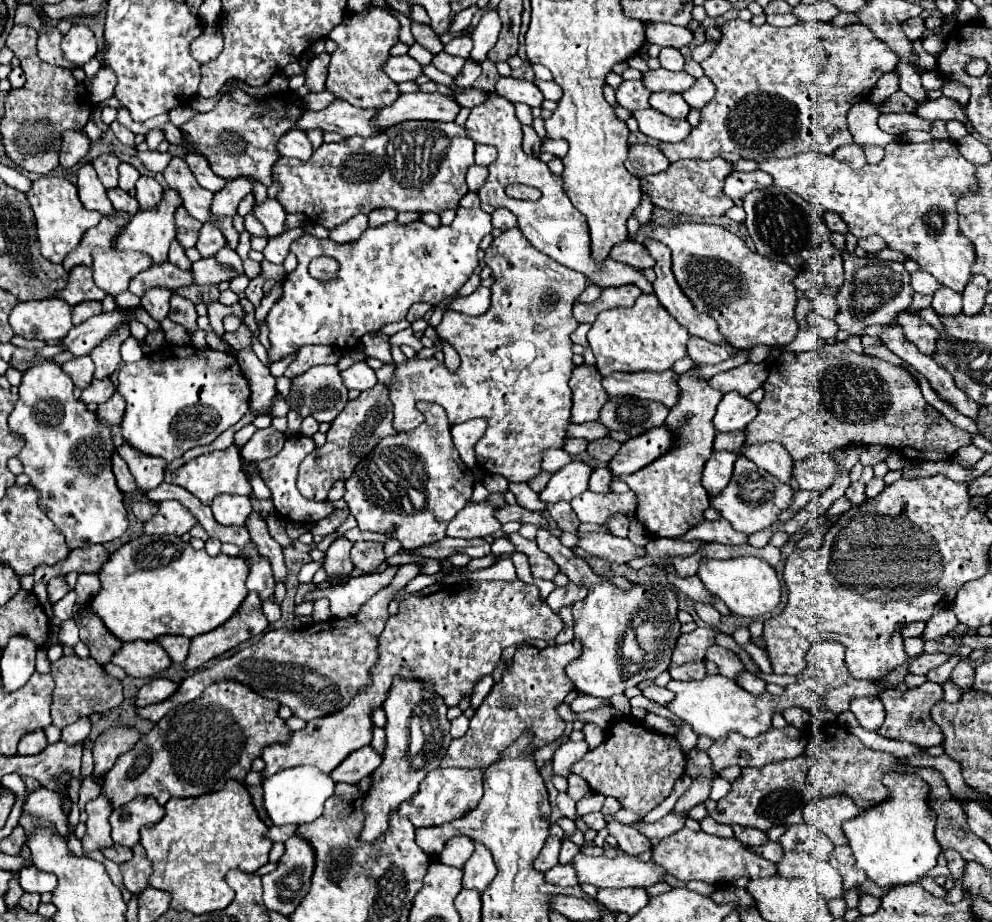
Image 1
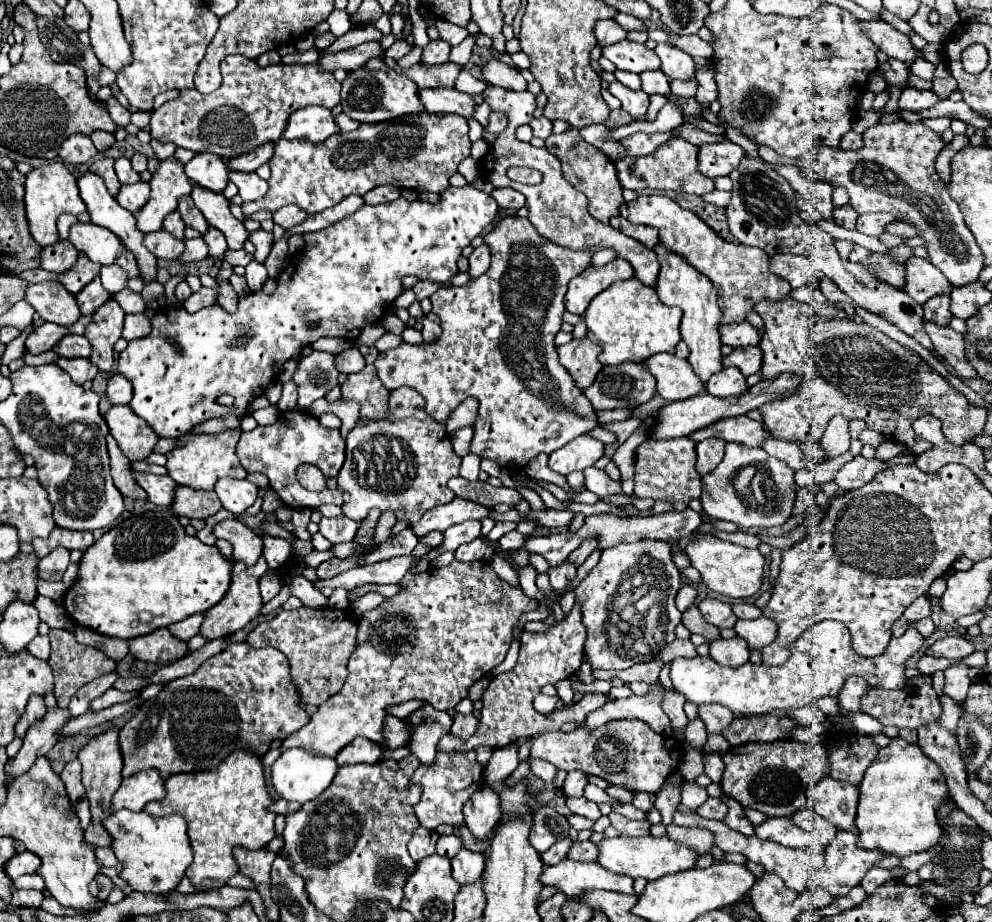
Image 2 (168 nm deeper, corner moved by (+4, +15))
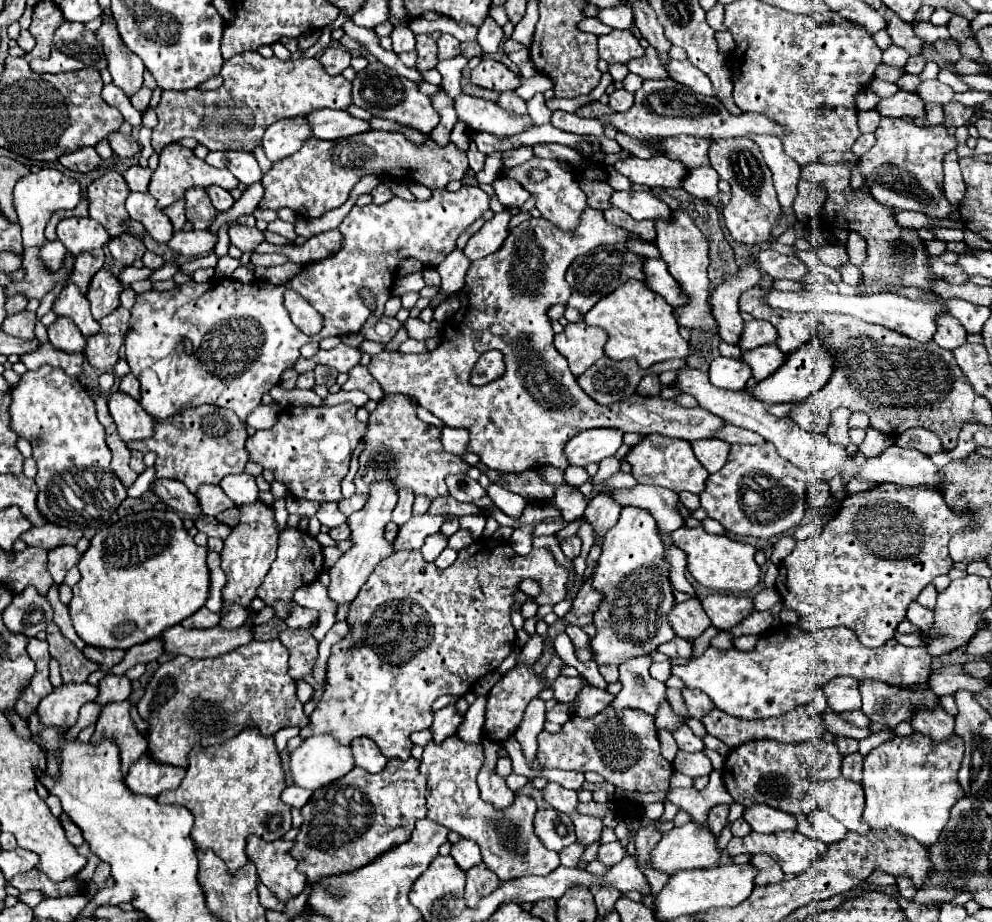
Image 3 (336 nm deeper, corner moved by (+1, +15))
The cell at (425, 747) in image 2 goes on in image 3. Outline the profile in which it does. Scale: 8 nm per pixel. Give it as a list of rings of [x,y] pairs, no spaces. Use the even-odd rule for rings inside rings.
[[[449,705],[449,707],[441,709],[441,711],[435,711],[433,717],[435,717],[435,721],[433,721],[433,725],[431,725],[431,733],[433,733],[433,743],[437,743],[437,745],[439,745],[443,739],[455,735],[455,731],[457,731],[461,719],[463,719],[463,717],[455,711],[453,705]]]

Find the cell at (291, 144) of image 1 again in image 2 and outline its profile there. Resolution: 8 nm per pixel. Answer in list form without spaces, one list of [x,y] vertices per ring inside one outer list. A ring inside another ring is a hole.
[[[302,107],[290,115],[284,137],[286,139],[304,139],[310,143],[322,143],[330,135],[336,135],[336,133],[340,133],[340,127],[336,125],[330,109]]]

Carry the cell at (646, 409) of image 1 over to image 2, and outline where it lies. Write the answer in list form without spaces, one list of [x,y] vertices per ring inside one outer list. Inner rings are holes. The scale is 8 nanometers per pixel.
[[[642,363],[606,365],[584,391],[596,411],[638,407],[656,393],[656,379]]]

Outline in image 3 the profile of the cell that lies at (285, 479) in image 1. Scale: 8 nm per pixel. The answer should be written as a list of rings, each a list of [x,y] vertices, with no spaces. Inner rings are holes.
[[[341,403],[335,407],[287,407],[281,411],[279,421],[267,429],[257,431],[247,439],[249,461],[275,473],[291,495],[309,501],[341,501],[341,479],[349,471],[353,449],[359,445],[365,423],[355,419],[357,407]]]

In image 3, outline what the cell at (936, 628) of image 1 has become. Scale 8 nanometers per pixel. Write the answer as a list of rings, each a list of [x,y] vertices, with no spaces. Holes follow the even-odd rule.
[[[795,625],[781,627],[785,629],[763,633],[753,651],[737,651],[733,647],[717,651],[709,647],[699,659],[673,665],[671,671],[685,683],[685,687],[707,693],[717,709],[741,719],[775,717],[789,713],[799,705],[809,705],[813,693],[839,675],[851,675],[859,681],[877,679],[899,689],[923,685],[929,679],[931,657],[925,653],[925,647],[905,647],[897,639],[889,639],[885,645],[869,649],[845,627],[819,631],[799,631],[793,629]]]

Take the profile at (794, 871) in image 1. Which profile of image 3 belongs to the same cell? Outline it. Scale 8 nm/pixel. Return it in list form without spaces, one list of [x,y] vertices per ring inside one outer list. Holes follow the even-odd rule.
[[[753,805],[745,809],[743,819],[757,833],[779,833],[779,831],[797,829],[797,819],[793,815],[773,809],[769,805]]]

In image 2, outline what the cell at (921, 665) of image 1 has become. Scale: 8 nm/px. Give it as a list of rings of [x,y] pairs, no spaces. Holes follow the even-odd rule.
[[[946,635],[944,639],[936,641],[930,649],[928,649],[928,655],[934,655],[934,657],[946,657],[946,659],[952,659],[952,661],[958,661],[958,659],[964,659],[968,657],[970,653],[974,653],[976,647],[970,639],[966,637],[960,637],[960,635]]]

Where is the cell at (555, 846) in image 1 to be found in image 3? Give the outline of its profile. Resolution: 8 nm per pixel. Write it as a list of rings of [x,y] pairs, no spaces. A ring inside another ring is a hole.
[[[555,809],[537,811],[535,831],[541,843],[553,851],[561,851],[563,847],[571,845],[577,839],[571,819],[565,813],[555,811]]]

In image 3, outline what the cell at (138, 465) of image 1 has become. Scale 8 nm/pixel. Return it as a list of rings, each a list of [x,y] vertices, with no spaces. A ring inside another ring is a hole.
[[[117,391],[109,395],[109,413],[117,425],[119,437],[129,443],[129,441],[143,441],[153,437],[153,429],[155,429],[155,421],[141,409],[141,405]]]

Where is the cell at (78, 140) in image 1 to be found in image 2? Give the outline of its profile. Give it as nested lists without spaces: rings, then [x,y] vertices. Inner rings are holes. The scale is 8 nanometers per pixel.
[[[80,133],[74,135],[74,137],[68,137],[62,147],[60,147],[60,157],[64,163],[74,163],[74,165],[80,165],[80,163],[86,163],[88,159],[92,159],[96,155],[96,147],[94,143],[90,141],[90,137],[82,137]]]

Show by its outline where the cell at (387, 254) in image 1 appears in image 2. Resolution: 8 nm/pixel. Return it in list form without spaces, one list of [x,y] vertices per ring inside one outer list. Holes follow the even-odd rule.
[[[464,185],[464,187],[448,187],[448,189],[444,189],[444,191],[440,193],[440,197],[442,197],[442,199],[440,199],[438,203],[406,201],[404,197],[400,197],[400,199],[396,199],[396,201],[392,201],[392,203],[384,203],[384,205],[376,205],[376,207],[362,205],[358,211],[354,211],[352,215],[348,215],[348,217],[336,221],[334,225],[330,225],[330,227],[326,227],[326,229],[322,229],[322,231],[306,233],[306,235],[304,235],[304,241],[306,241],[306,243],[312,243],[310,249],[304,249],[302,253],[298,253],[298,255],[294,257],[294,263],[290,263],[290,265],[284,269],[284,273],[278,277],[278,287],[276,287],[276,291],[274,291],[272,295],[268,295],[268,293],[264,293],[264,291],[248,291],[244,297],[238,297],[238,309],[236,309],[234,313],[228,313],[218,301],[216,301],[214,305],[210,305],[210,307],[204,307],[204,309],[196,311],[196,313],[188,313],[184,307],[166,307],[166,309],[160,309],[158,313],[154,313],[154,317],[152,317],[151,320],[152,331],[150,335],[144,337],[144,339],[128,341],[128,347],[124,349],[124,353],[120,353],[120,359],[118,359],[118,371],[134,385],[134,397],[132,397],[132,401],[130,401],[130,409],[132,409],[136,415],[140,415],[144,421],[148,421],[150,427],[152,427],[160,437],[172,437],[172,439],[176,439],[178,435],[190,431],[194,425],[204,423],[204,421],[208,421],[208,419],[226,417],[226,415],[230,415],[230,413],[236,413],[238,419],[244,419],[246,415],[252,413],[252,403],[254,403],[254,399],[260,397],[260,395],[264,393],[264,389],[266,389],[270,383],[276,381],[280,367],[282,367],[288,359],[296,357],[304,345],[312,345],[312,343],[314,343],[316,339],[320,339],[320,337],[342,337],[342,339],[350,339],[350,335],[352,335],[350,341],[354,341],[354,339],[360,335],[360,331],[364,329],[364,325],[376,323],[376,321],[382,317],[382,313],[386,313],[386,309],[388,309],[388,307],[394,303],[394,299],[400,295],[400,291],[402,291],[402,277],[404,277],[404,275],[416,275],[416,277],[422,279],[422,281],[424,281],[424,279],[430,279],[430,281],[438,281],[438,283],[448,283],[450,277],[454,277],[454,275],[458,273],[456,261],[458,261],[458,257],[462,255],[462,249],[464,249],[466,245],[470,245],[470,241],[472,241],[474,237],[478,237],[478,235],[494,221],[496,211],[498,211],[498,205],[496,205],[496,201],[494,201],[492,195],[480,191],[480,189],[472,187],[472,185]],[[310,321],[316,321],[316,323],[318,323],[318,329],[308,329],[308,323],[310,323]],[[168,337],[174,339],[174,341],[180,345],[180,351],[174,349],[174,347],[168,343]],[[220,395],[232,395],[232,397],[234,397],[232,407],[230,407],[230,405],[220,405],[220,403],[218,403],[218,397],[220,397]]]

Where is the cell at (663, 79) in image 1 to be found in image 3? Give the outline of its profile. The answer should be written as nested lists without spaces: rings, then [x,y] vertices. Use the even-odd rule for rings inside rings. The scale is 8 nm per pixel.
[[[611,31],[609,35],[599,37],[599,59],[607,63],[627,65],[633,59],[641,59],[645,49],[639,45],[639,39],[631,31]]]

